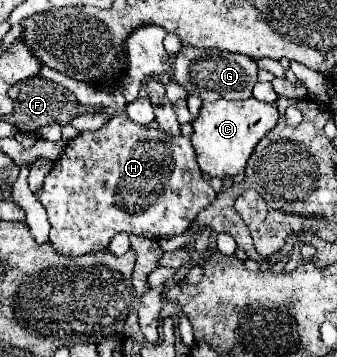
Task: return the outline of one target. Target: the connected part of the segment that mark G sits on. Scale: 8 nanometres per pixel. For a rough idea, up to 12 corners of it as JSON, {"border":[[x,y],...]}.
{"border":[[183,46],[173,80],[203,102],[247,100],[253,58]]}

